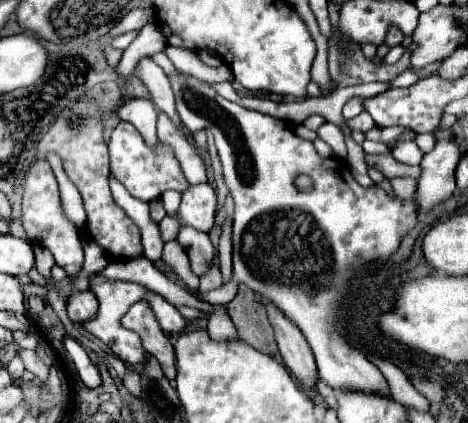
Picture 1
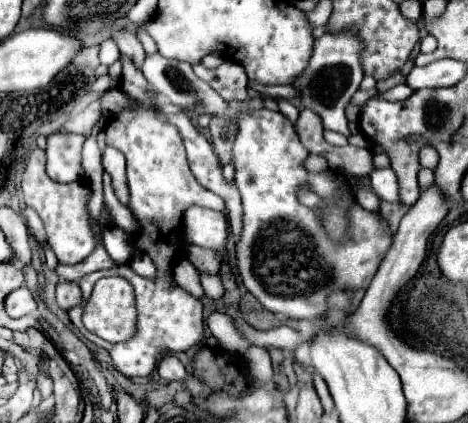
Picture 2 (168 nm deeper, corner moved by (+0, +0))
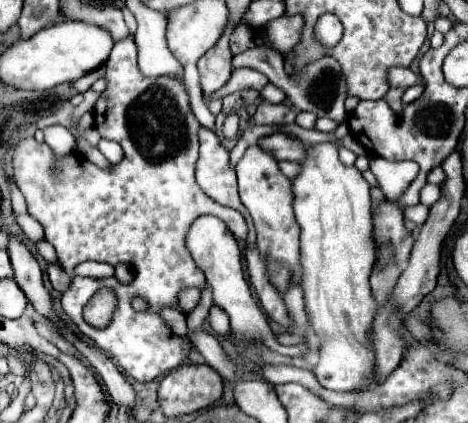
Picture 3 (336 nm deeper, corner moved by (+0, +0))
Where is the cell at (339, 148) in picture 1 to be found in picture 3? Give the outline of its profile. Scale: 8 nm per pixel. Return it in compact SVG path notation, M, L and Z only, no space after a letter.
M316 144L310 146L308 158L302 162L302 172L296 180L292 180L294 190L294 214L302 228L300 244L302 244L302 268L304 268L304 302L308 322L312 326L316 348L318 348L318 364L314 374L318 382L328 390L352 392L362 390L372 382L374 370L374 344L370 336L374 332L374 316L378 314L378 304L370 294L370 272L374 264L374 228L372 228L372 212L370 212L370 186L362 178L362 174L354 166L346 166L338 158L336 144Z

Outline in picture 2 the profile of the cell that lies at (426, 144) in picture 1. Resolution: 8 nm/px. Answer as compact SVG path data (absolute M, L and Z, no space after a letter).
M424 148L422 152L420 152L420 164L424 166L424 168L436 168L436 164L438 164L438 152L434 150L434 148Z

